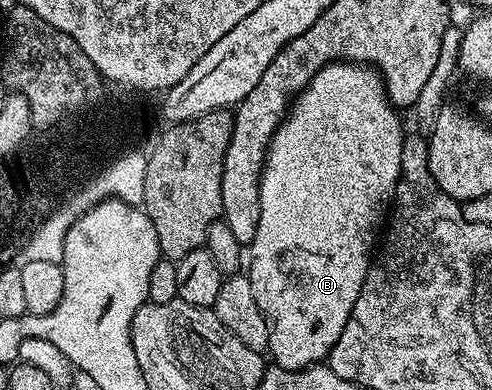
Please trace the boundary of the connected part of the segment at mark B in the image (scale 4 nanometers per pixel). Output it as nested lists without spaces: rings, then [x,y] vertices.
[[[338,62],[323,66],[315,74],[315,78],[311,78],[309,85],[297,95],[284,120],[269,140],[269,149],[265,153],[260,176],[261,205],[258,229],[255,230],[255,238],[247,248],[247,275],[251,282],[251,290],[255,294],[255,302],[259,302],[259,310],[267,322],[268,355],[271,360],[273,356],[272,363],[276,367],[286,368],[292,372],[297,372],[300,368],[311,368],[314,364],[322,363],[335,346],[335,342],[339,342],[339,334],[343,334],[343,326],[347,326],[347,318],[355,306],[355,298],[359,298],[359,290],[363,290],[363,282],[369,273],[371,253],[378,243],[387,209],[392,205],[393,195],[401,177],[401,155],[406,137],[402,132],[401,119],[398,109],[389,102],[382,77],[372,67]]]

